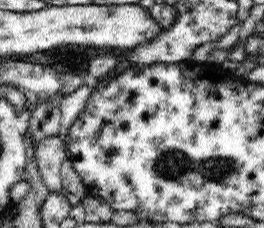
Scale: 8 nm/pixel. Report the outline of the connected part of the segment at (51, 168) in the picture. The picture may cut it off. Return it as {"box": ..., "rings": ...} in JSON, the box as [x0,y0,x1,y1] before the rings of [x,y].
{"box":[35,136,81,205],"rings":[[[59,136],[46,137],[38,143],[35,150],[35,159],[38,165],[38,172],[42,177],[44,185],[51,193],[57,193],[67,198],[70,205],[79,205],[81,198],[76,195],[68,195],[68,191],[62,187],[61,167],[62,161],[66,159],[67,146]]]}

